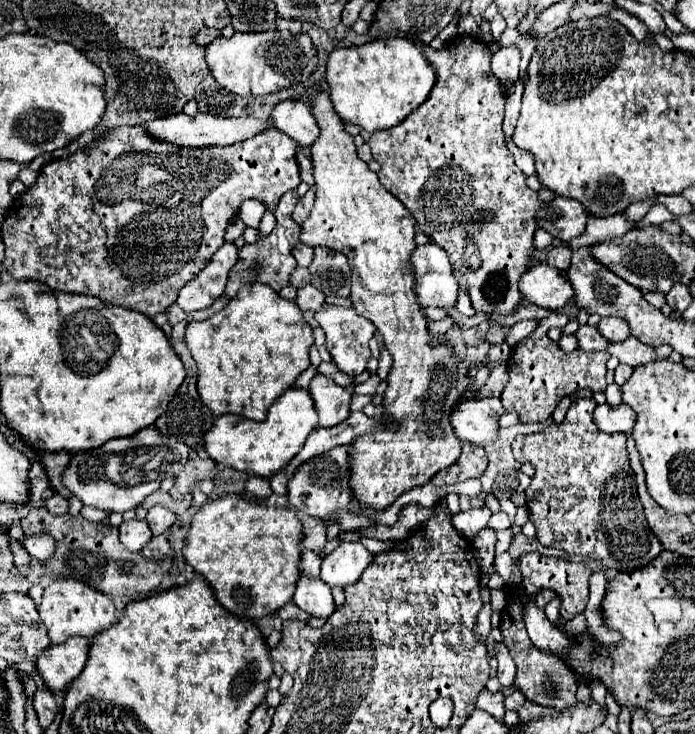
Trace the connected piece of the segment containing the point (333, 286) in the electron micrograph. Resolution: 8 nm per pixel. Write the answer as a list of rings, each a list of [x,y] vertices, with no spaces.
[[[314,248],[314,260],[308,266],[312,286],[322,290],[326,296],[342,296],[346,298],[350,294],[350,266],[346,264],[346,256],[338,252],[326,252],[324,248]]]

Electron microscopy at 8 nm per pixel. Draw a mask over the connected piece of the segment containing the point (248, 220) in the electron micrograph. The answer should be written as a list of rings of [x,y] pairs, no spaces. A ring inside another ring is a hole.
[[[242,204],[242,210],[238,212],[238,216],[242,218],[242,222],[246,224],[246,226],[250,226],[250,228],[256,228],[258,224],[260,224],[260,216],[264,214],[264,208],[260,206],[260,204]],[[254,224],[254,226],[252,226]]]

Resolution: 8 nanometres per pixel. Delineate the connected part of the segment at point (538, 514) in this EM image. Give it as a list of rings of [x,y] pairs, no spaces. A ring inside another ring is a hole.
[[[594,398],[574,400],[562,424],[552,424],[536,434],[516,436],[512,442],[512,452],[518,462],[530,462],[536,468],[536,474],[526,488],[526,508],[530,512],[530,522],[536,526],[538,542],[546,548],[564,550],[566,554],[590,556],[604,568],[632,572],[650,564],[650,560],[662,552],[662,544],[650,530],[638,500],[634,472],[628,464],[626,436],[600,432],[592,422],[594,408]]]

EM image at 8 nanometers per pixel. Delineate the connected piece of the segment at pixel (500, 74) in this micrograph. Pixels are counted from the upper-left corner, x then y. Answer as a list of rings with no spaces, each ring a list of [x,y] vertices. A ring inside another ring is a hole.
[[[500,48],[492,56],[490,68],[500,82],[508,84],[518,78],[518,62],[520,62],[520,52],[516,48]]]

